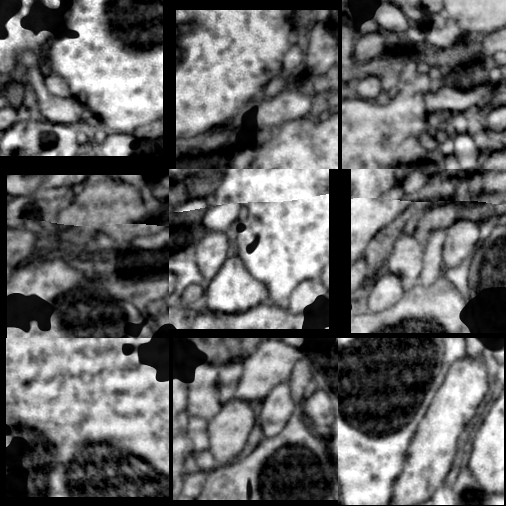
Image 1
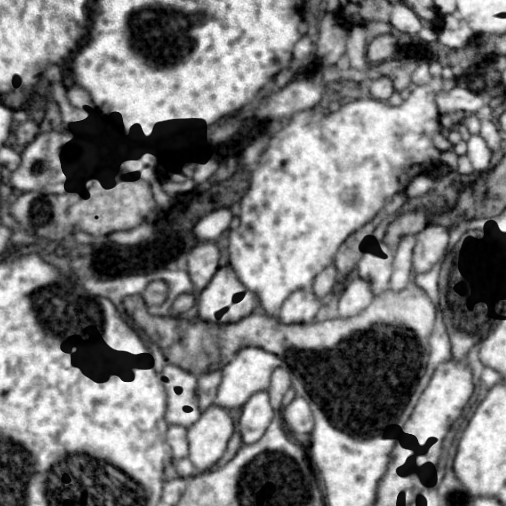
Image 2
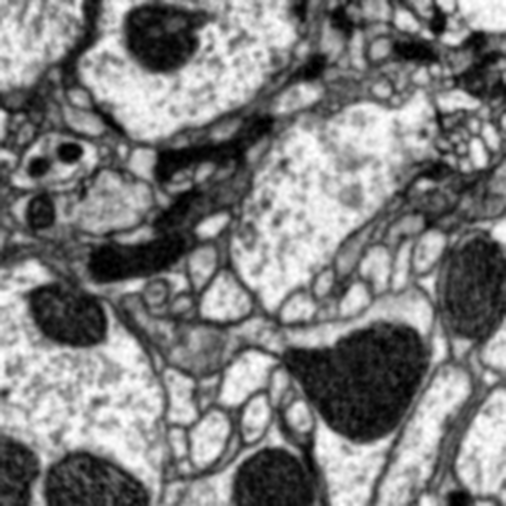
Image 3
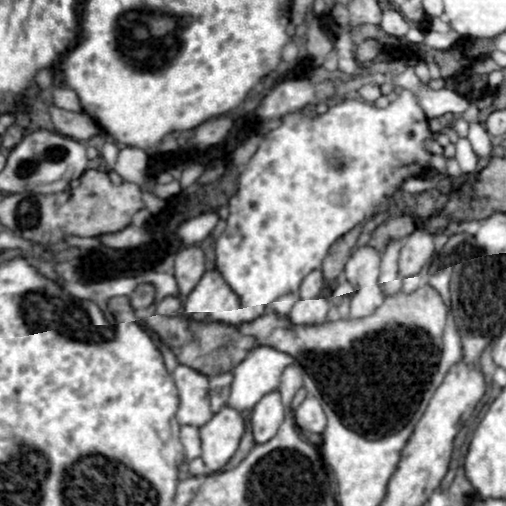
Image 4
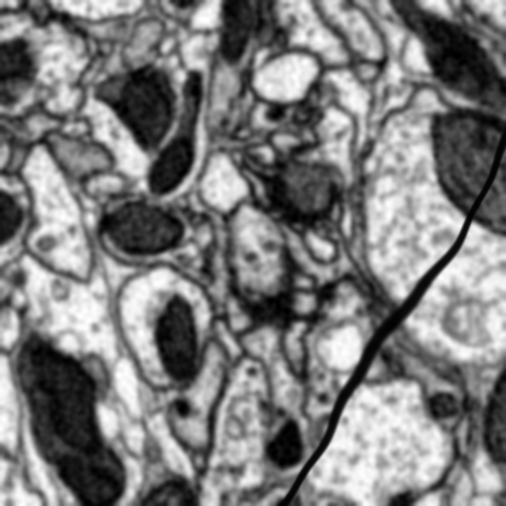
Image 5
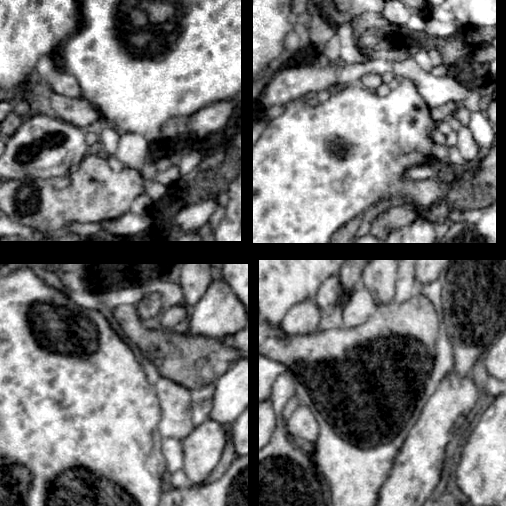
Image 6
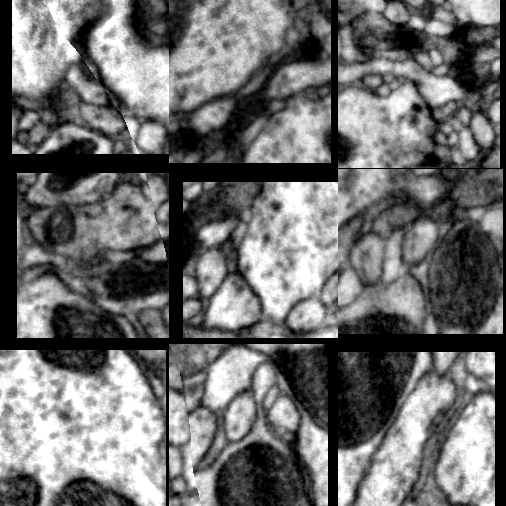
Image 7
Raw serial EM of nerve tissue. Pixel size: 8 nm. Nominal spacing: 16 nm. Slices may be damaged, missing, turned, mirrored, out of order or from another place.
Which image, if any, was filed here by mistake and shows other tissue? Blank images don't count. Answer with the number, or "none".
5

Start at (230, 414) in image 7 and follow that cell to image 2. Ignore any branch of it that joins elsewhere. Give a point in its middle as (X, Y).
(257, 415)

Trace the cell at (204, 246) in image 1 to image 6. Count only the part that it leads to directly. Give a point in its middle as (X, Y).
(197, 274)

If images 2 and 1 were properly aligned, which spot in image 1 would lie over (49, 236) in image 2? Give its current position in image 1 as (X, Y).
(73, 241)

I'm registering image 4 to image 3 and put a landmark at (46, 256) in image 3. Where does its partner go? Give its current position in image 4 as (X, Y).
(34, 257)

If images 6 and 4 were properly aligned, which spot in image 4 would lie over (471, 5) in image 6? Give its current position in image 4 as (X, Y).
(470, 17)

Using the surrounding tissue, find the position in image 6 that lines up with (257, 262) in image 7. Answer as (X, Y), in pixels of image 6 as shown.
(242, 269)

